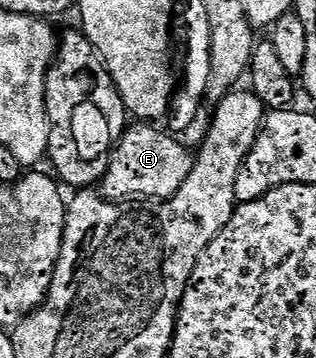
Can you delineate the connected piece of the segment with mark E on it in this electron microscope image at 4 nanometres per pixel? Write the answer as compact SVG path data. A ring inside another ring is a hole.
M131 124L123 134L123 139L114 143L110 151L107 172L101 181L101 193L111 200L166 200L171 198L185 184L191 171L192 151L182 146L178 137L170 133L158 134L146 130L146 125ZM131 197L131 198L127 198Z

